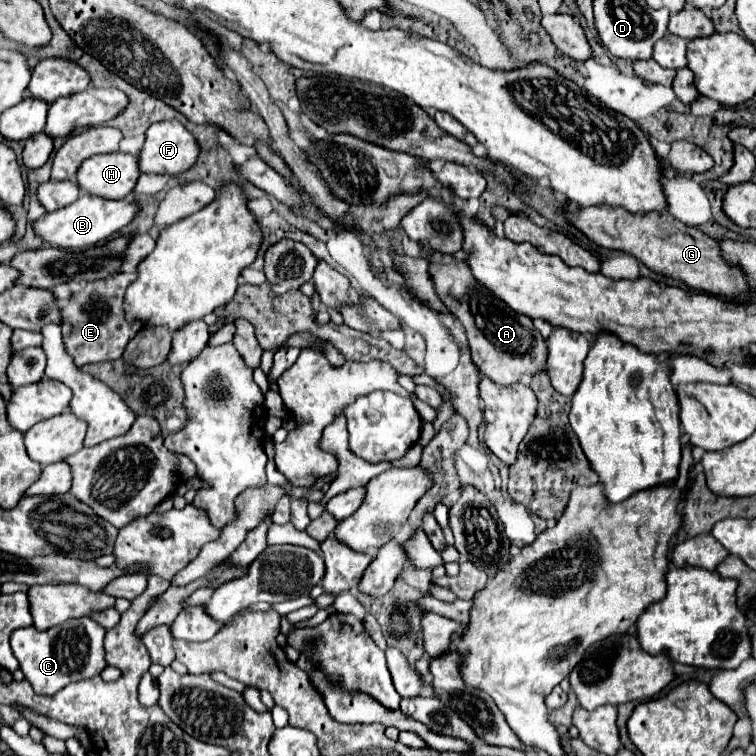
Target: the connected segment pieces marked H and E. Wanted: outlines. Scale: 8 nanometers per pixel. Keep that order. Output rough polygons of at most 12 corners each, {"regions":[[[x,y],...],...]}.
{"regions":[[[137,154],[85,160],[77,182],[87,194],[123,200],[139,176]],[[115,272],[61,308],[77,366],[117,360],[143,324],[123,316],[137,272]]]}

